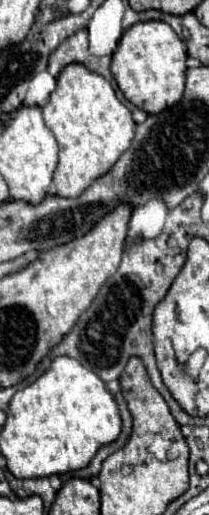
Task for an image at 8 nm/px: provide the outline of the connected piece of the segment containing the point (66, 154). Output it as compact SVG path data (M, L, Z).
M79 62L67 64L59 72L57 86L43 106L43 118L59 144L59 162L53 182L57 194L63 198L77 198L83 194L95 178L103 176L119 160L135 136L132 113L115 96L113 86Z

